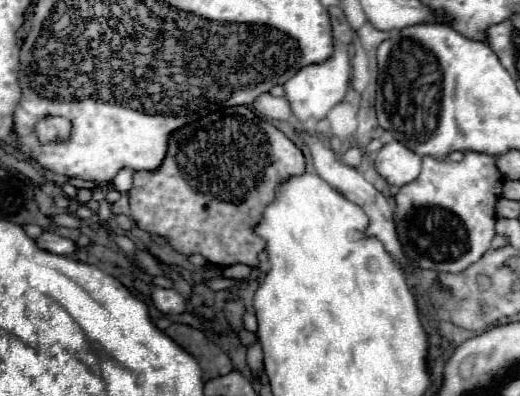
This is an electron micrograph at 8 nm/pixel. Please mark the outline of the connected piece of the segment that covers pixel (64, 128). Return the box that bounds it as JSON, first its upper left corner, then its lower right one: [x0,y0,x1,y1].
[35,117,71,143]

